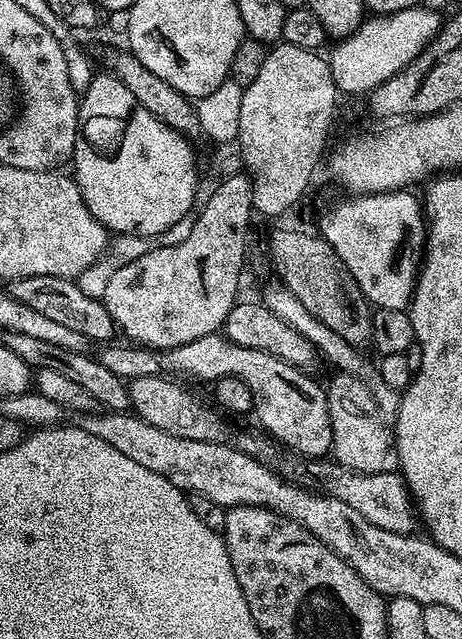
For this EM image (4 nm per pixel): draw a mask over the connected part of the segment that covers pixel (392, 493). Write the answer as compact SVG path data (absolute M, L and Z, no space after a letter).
M163 374L130 381L126 387L134 415L149 422L149 426L157 426L157 430L165 430L165 434L177 434L177 438L193 438L193 442L217 442L218 444L226 444L229 441L232 448L249 454L249 458L269 466L280 475L333 498L341 498L341 502L353 506L353 510L357 510L361 518L369 518L369 522L373 526L381 526L381 530L393 530L397 534L406 536L416 531L415 501L407 488L407 483L398 471L384 470L373 474L361 474L357 470L349 470L335 463L331 458L300 456L290 449L283 448L278 441L261 430L235 432L231 436L230 426L218 416L220 413L210 403L207 405L203 400L195 400L194 394L189 389L182 388L174 382L179 383Z

